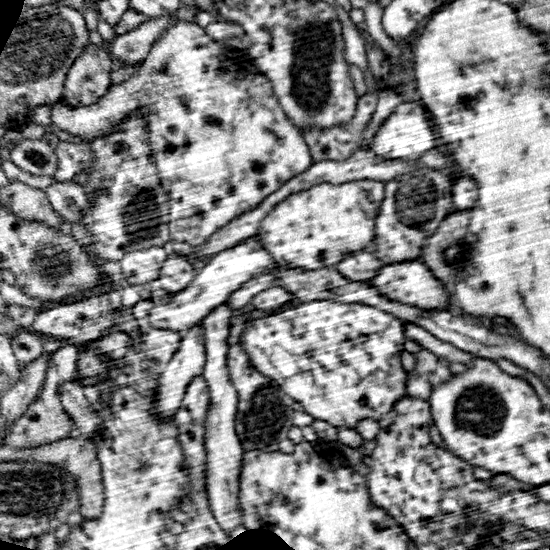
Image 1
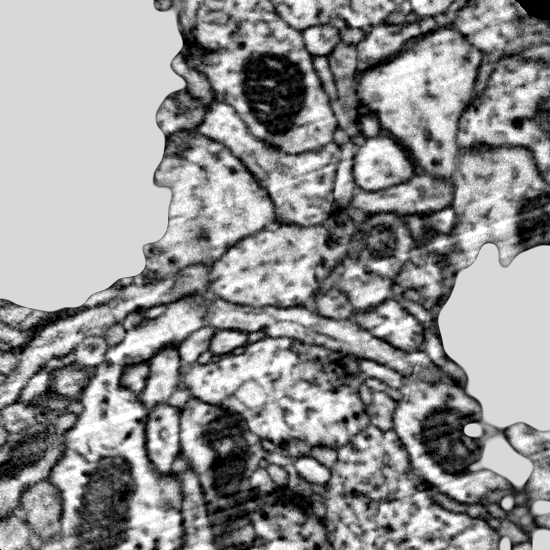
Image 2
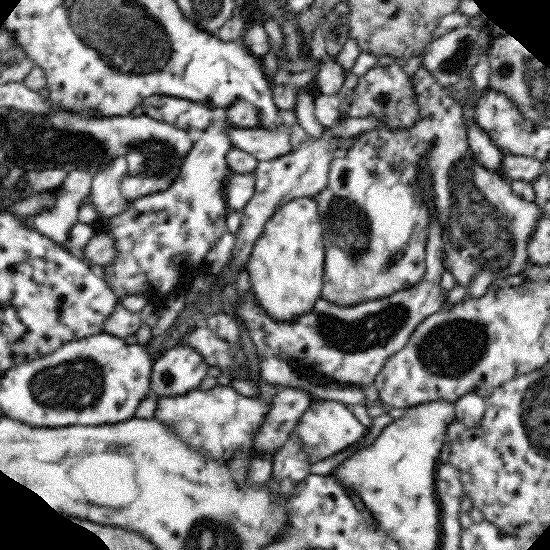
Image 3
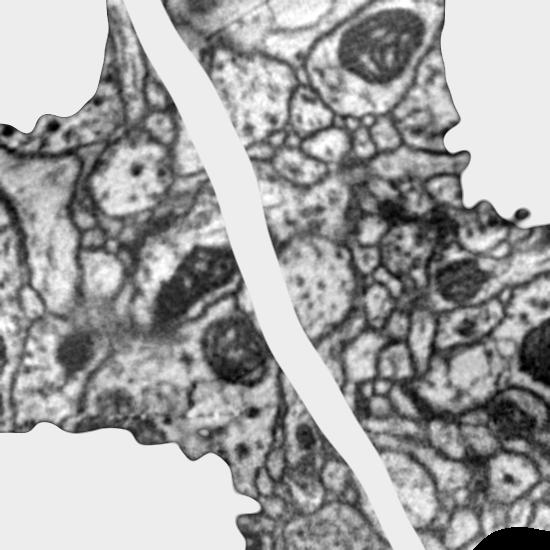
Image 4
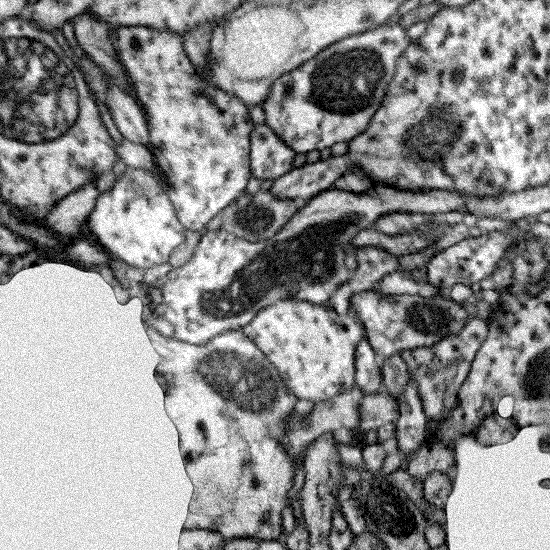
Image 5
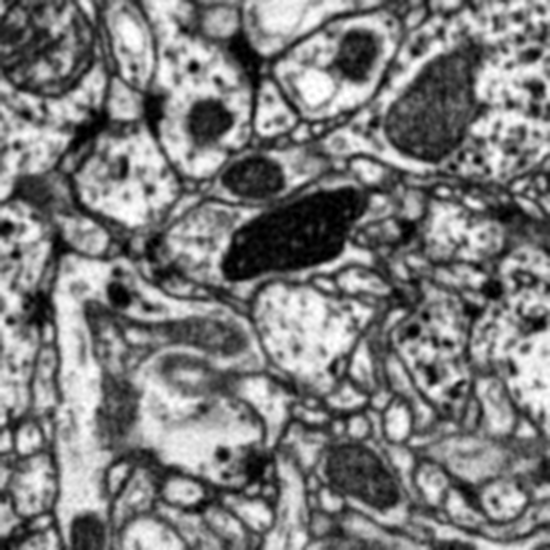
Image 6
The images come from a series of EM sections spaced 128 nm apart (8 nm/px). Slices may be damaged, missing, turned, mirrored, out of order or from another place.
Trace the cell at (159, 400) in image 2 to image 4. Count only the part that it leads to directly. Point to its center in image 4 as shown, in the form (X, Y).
(361, 357)

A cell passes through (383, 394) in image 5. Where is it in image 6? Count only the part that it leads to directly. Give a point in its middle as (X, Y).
(349, 398)

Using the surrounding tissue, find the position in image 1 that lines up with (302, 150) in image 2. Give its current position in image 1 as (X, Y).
(336, 110)

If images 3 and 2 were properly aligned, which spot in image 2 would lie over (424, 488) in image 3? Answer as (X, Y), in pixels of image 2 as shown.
(412, 59)

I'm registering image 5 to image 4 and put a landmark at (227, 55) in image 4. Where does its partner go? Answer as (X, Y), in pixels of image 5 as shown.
(179, 116)

